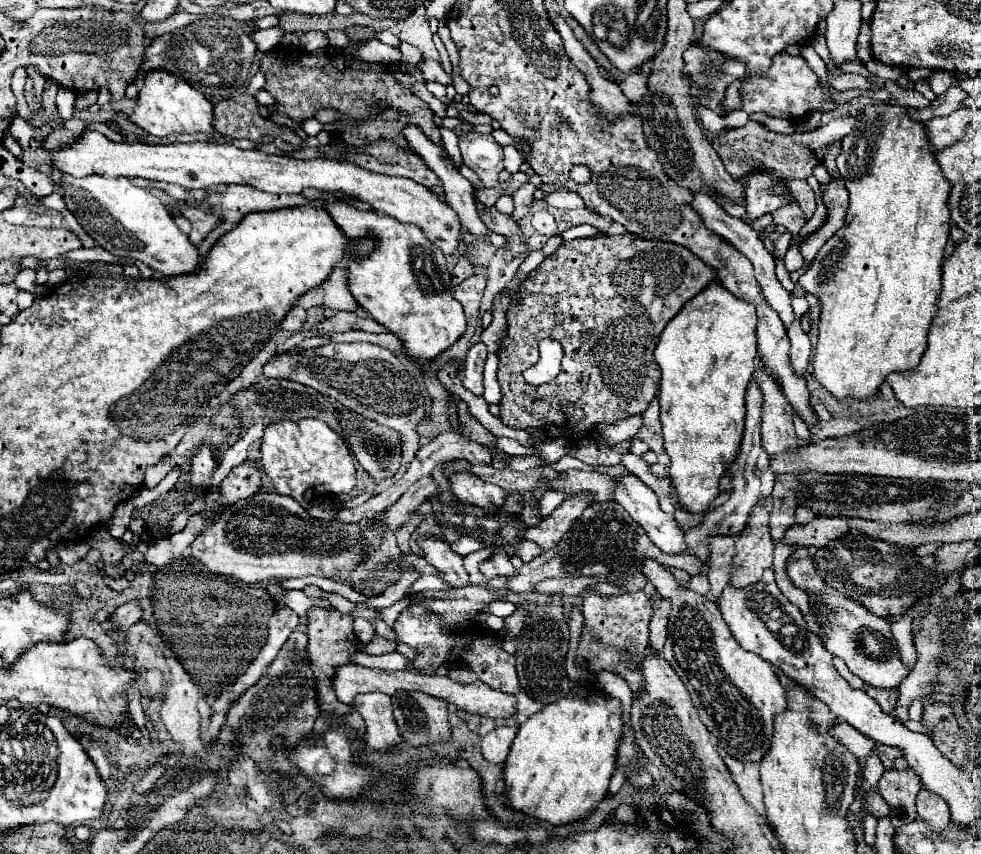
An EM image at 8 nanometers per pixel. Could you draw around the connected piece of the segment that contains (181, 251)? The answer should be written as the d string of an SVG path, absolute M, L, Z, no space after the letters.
M72 175L64 177L64 203L68 211L78 219L82 229L112 255L132 257L160 275L176 277L196 273L200 269L198 247L182 233L174 219L168 215L164 203L146 189L138 189L126 177L106 179L102 175L90 175L76 179Z

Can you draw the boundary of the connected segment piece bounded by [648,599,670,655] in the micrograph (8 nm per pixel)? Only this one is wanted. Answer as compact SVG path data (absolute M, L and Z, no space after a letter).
M662 601L660 607L654 611L654 617L650 621L650 651L652 653L662 653L664 641L666 641L666 623L668 623L668 607L670 601Z

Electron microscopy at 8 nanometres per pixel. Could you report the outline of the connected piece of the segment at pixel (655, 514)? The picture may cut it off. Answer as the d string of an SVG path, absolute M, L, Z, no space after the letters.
M628 475L628 477L616 477L616 501L630 513L632 519L636 519L644 531L648 533L648 537L652 539L652 543L666 555L682 555L688 551L688 545L684 541L684 531L682 527L678 527L676 519L668 513L664 513L660 509L660 503L658 503L658 497L656 493L646 487L638 477L634 475Z

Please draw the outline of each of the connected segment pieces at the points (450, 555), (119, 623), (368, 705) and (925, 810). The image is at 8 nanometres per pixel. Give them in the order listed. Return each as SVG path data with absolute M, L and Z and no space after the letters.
M434 537L418 539L418 543L424 549L424 557L430 561L430 565L436 565L436 569L440 569L440 575L448 587L458 589L470 583L462 557L456 555L448 543Z
M130 601L130 603L124 603L120 605L114 613L112 613L112 619L110 619L110 627L114 629L120 629L120 631L126 631L128 627L132 627L134 623L138 623L144 615L144 609L142 609L142 603L140 601Z
M364 693L354 699L356 711L366 723L366 745L374 751L388 753L402 743L392 717L392 701L384 693Z
M920 793L916 797L918 817L930 825L934 833L942 833L950 825L950 811L944 801L934 793Z

